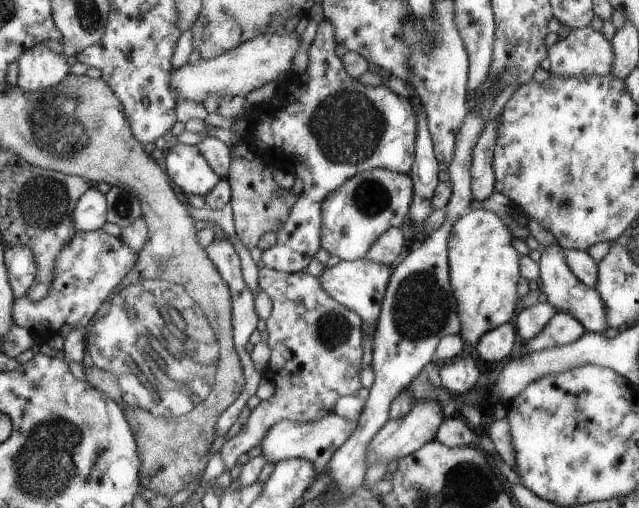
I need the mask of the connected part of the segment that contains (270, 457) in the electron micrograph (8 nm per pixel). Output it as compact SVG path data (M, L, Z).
M332 413L322 419L310 422L290 422L280 419L260 439L260 443L258 443L260 455L264 457L266 463L273 465L288 458L304 459L304 461L310 461L310 465L314 467L317 474L322 474L326 463L333 458L334 451L337 451L342 443L350 438L354 427L356 427L356 421L342 419Z

